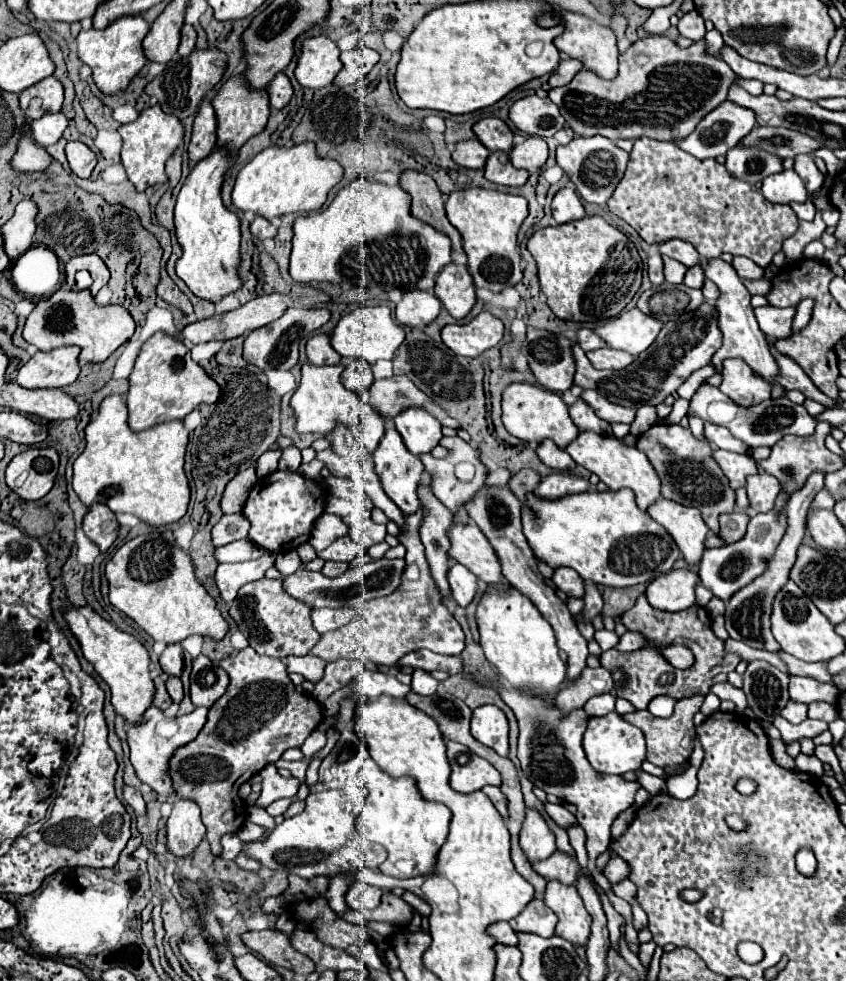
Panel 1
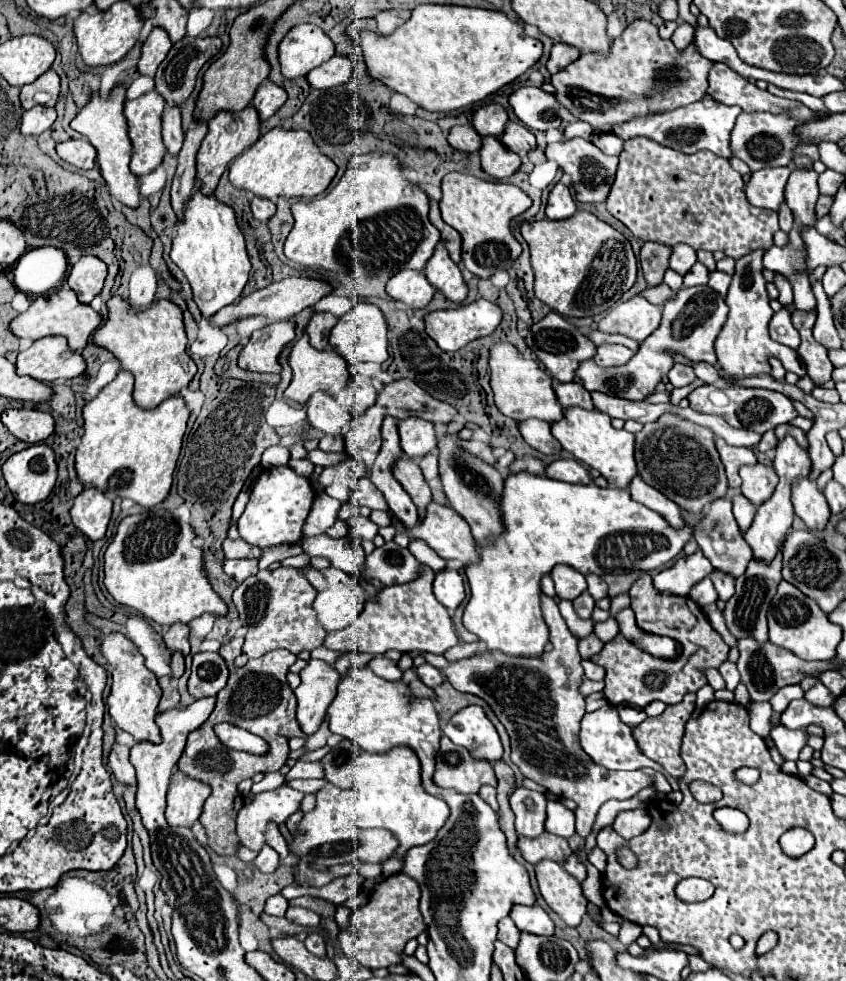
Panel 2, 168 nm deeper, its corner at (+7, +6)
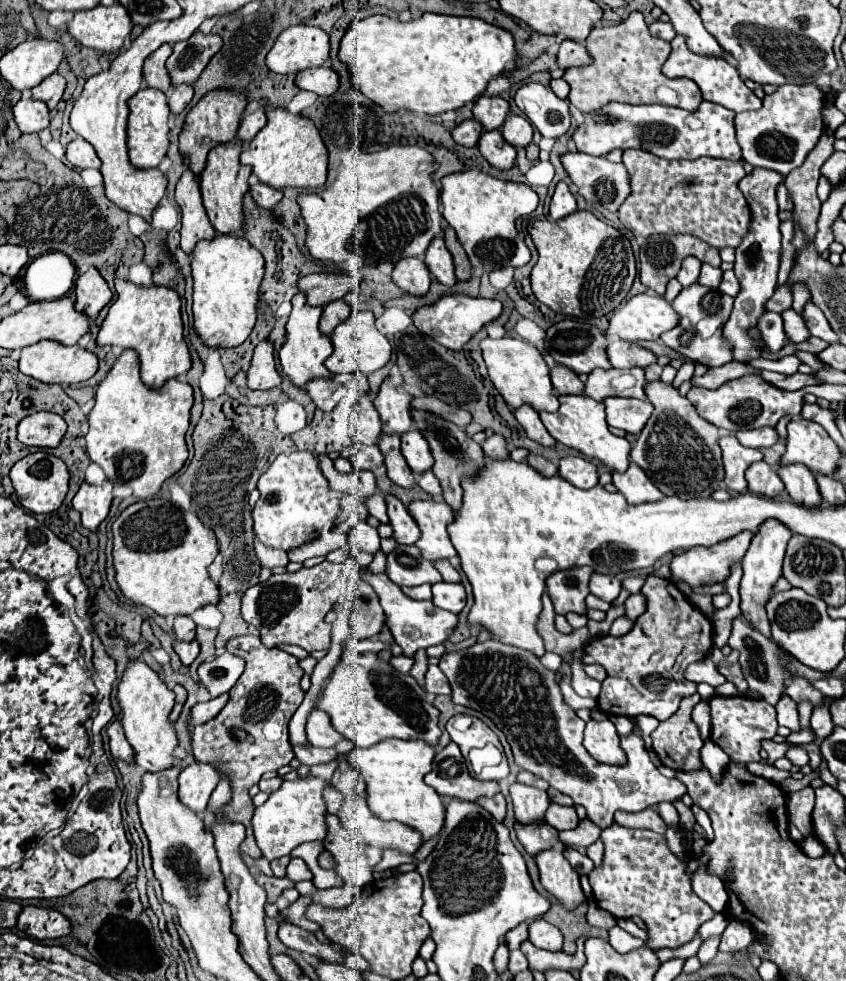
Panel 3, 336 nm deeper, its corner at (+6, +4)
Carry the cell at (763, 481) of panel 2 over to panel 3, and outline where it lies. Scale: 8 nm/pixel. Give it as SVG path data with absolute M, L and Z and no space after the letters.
M765 461L753 463L745 471L745 477L747 477L747 483L749 483L749 491L765 495L765 497L779 497L785 489L779 475Z

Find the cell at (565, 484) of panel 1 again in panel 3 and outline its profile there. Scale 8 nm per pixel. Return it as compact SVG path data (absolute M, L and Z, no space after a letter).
M571 455L559 461L559 475L581 489L591 489L599 483L599 469L587 457Z

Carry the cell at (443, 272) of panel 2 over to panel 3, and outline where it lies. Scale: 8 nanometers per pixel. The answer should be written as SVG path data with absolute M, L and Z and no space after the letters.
M437 235L429 243L429 249L425 251L425 265L435 275L437 281L441 281L447 287L455 285L457 279L455 279L455 271L453 271L453 259L451 259L451 253L447 251L447 247L445 247L443 235Z

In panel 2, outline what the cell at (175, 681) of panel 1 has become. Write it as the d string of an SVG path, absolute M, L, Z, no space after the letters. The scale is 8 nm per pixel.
M174 653L172 655L172 659L170 659L170 669L172 669L172 679L176 681L176 679L180 679L182 677L182 673L184 673L184 657L180 655L180 653Z

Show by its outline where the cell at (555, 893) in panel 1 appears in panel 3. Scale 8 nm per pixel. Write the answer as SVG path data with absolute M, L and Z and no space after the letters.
M541 851L535 861L541 873L543 887L553 893L567 909L575 909L585 901L583 889L579 885L579 875L561 851Z

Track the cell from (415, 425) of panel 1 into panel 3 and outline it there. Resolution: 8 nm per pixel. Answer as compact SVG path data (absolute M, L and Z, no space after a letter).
M419 431L401 435L401 453L415 475L423 475L433 467L433 455L429 453L429 445Z

